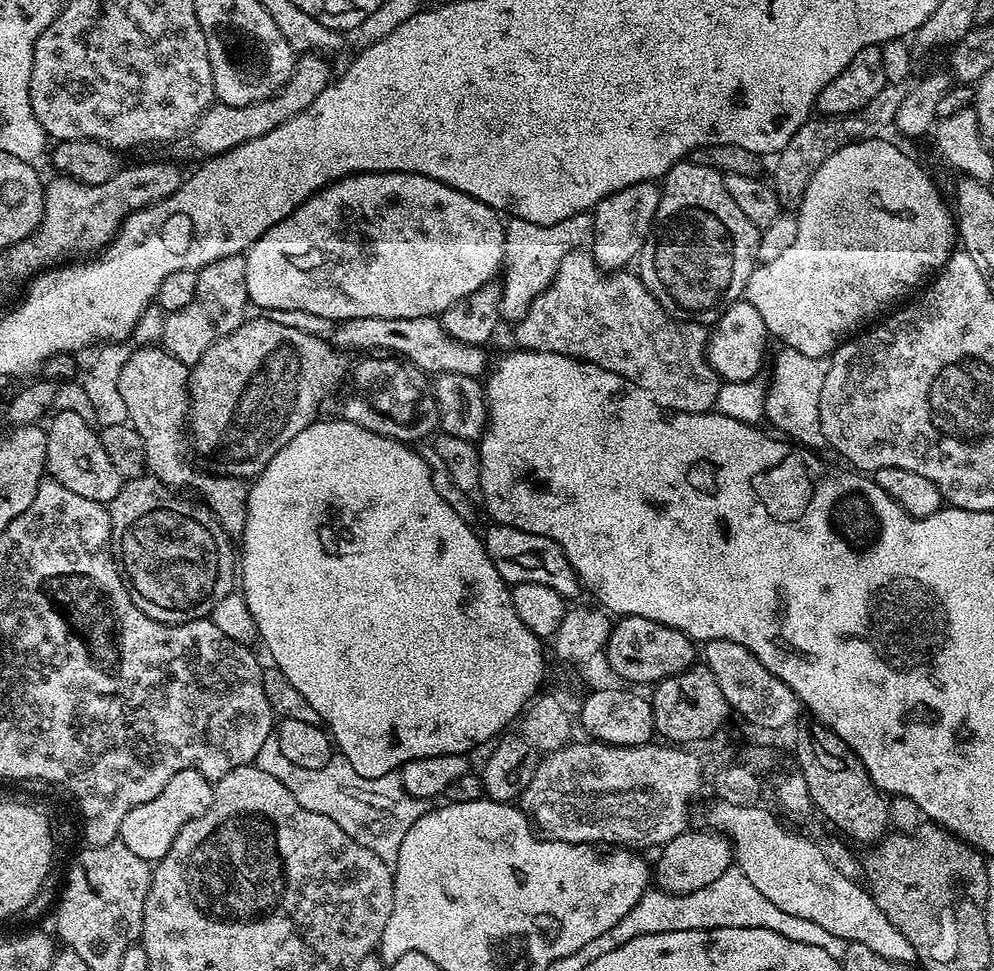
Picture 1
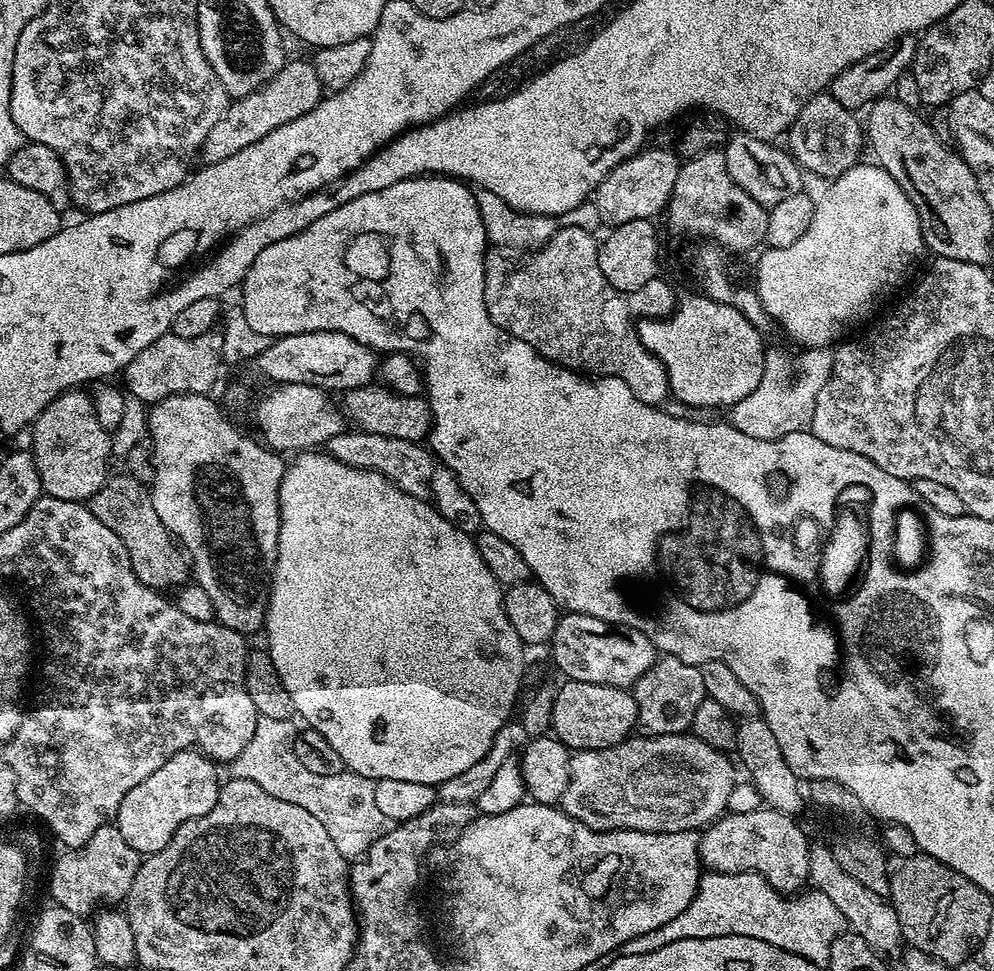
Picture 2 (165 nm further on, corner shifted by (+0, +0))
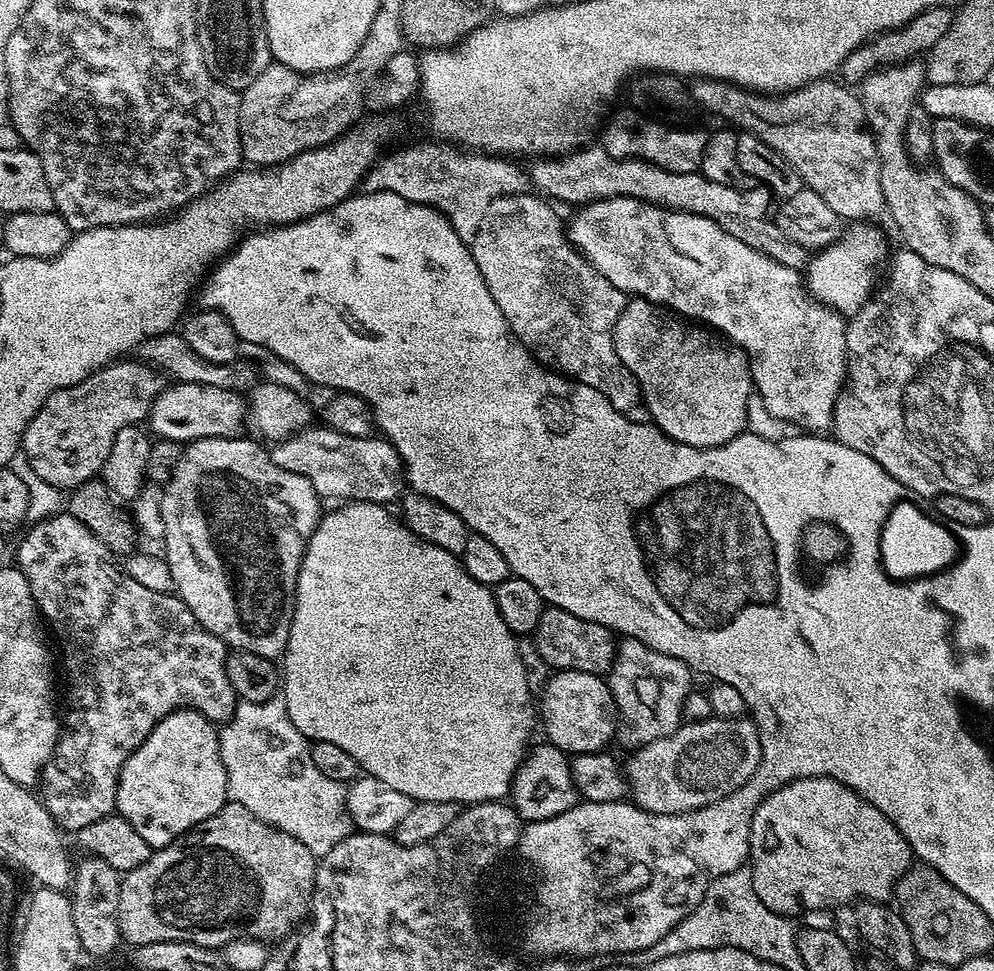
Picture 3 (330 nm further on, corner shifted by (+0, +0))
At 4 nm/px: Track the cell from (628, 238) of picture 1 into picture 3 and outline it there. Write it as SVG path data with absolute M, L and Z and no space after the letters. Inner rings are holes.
M636 110L620 112L612 121L605 123L602 128L604 140L602 147L614 158L623 160L649 160L659 168L671 172L698 172L702 162L702 154L706 150L708 136L696 128L686 126L669 126L656 118L649 118ZM648 119L648 120L647 120ZM608 124L608 125L607 125Z

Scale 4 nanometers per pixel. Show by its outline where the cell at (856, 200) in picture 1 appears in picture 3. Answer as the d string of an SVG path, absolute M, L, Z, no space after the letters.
M856 222L843 233L840 239L825 248L819 249L809 259L806 269L806 287L815 300L832 308L845 318L858 314L858 310L873 295L872 279L876 267L885 263L890 248L884 245L884 236L872 222Z

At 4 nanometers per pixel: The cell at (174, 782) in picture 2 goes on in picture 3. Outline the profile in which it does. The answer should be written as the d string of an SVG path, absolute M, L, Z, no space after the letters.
M180 708L162 718L140 746L126 758L116 783L116 812L153 848L164 848L198 822L206 822L222 806L229 803L226 766L220 757L220 733L217 725L193 708Z

